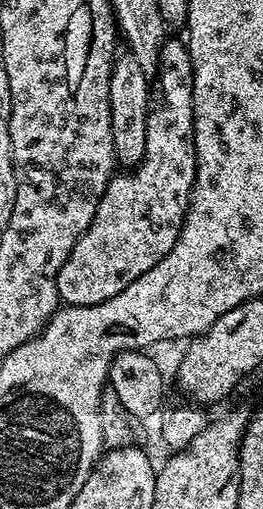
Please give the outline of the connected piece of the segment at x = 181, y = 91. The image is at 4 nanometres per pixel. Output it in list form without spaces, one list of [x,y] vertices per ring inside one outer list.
[[[182,38],[167,39],[160,51],[160,58],[162,61],[159,62],[156,88],[162,91],[162,101],[159,104],[157,101],[148,114],[148,146],[144,146],[144,158],[129,170],[111,176],[88,230],[78,237],[58,276],[58,298],[63,305],[92,306],[120,294],[124,286],[136,282],[140,274],[152,270],[152,266],[156,266],[156,262],[160,262],[160,258],[164,258],[164,254],[176,246],[176,238],[180,238],[180,230],[190,208],[190,195],[198,165],[194,153],[194,67],[190,49]]]

